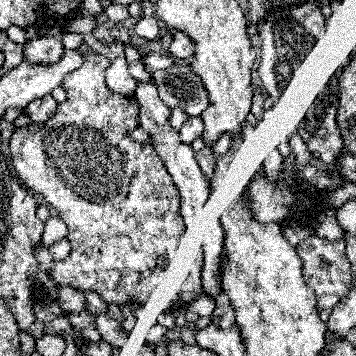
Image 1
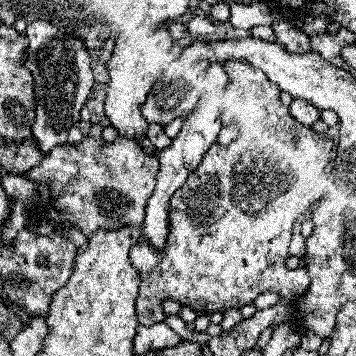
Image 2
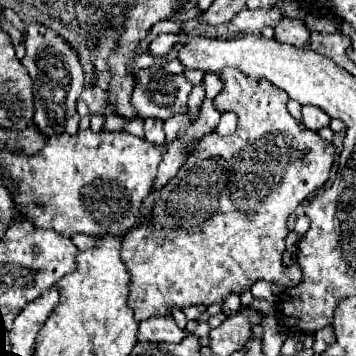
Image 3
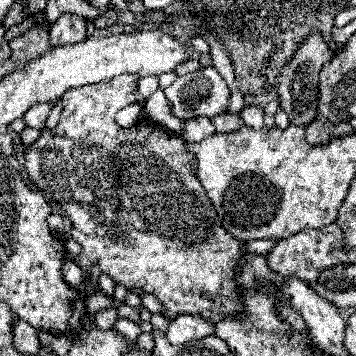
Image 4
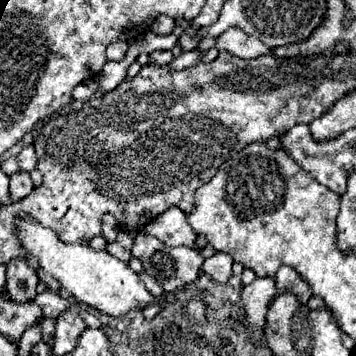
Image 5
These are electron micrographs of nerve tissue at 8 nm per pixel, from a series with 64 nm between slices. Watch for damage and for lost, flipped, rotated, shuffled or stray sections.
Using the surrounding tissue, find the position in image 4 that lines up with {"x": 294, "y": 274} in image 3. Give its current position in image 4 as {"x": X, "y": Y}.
{"x": 61, "y": 274}

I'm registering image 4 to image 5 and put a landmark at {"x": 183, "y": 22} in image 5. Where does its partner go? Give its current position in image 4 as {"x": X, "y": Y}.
{"x": 122, "y": 324}

